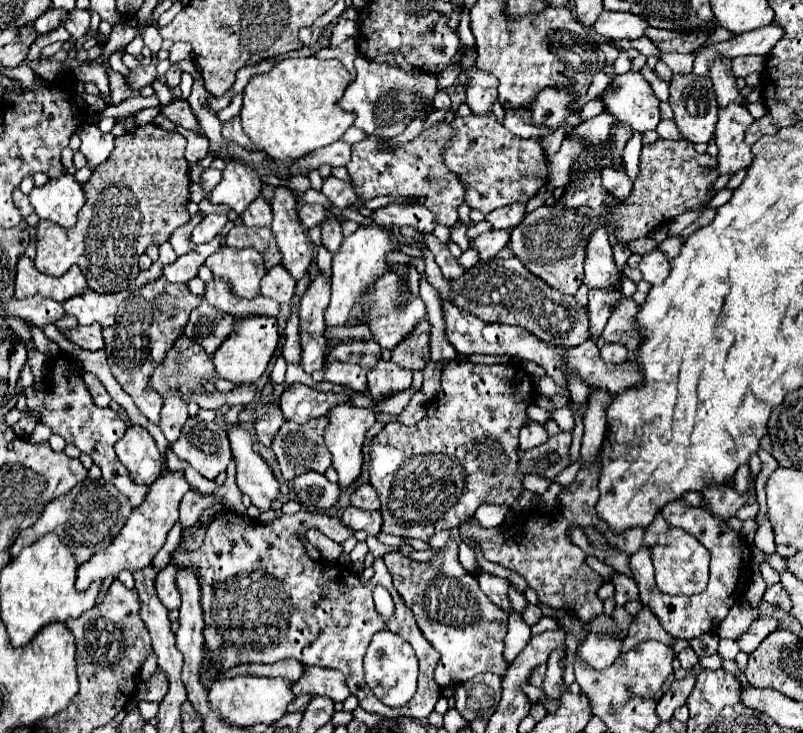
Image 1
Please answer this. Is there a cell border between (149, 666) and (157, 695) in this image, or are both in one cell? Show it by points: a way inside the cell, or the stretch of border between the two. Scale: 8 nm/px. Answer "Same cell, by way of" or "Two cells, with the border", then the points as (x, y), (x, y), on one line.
Two cells, with the border (147, 684), (150, 678), (156, 673), (158, 668)

